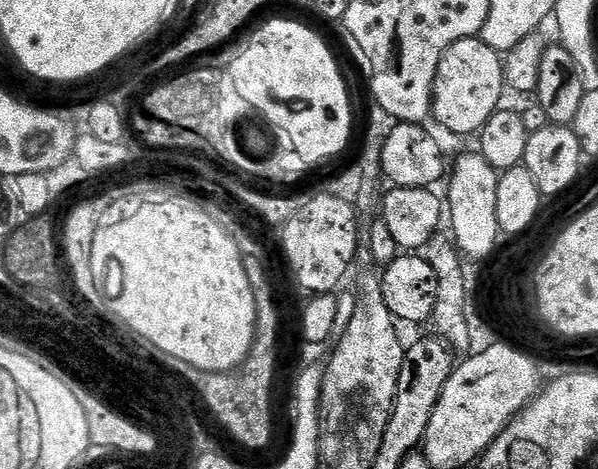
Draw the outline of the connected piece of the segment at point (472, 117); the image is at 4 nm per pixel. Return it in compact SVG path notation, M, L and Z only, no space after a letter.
M479 38L459 40L442 54L432 87L431 119L437 120L456 136L475 137L486 126L488 119L501 107L500 99L506 93L504 61Z

